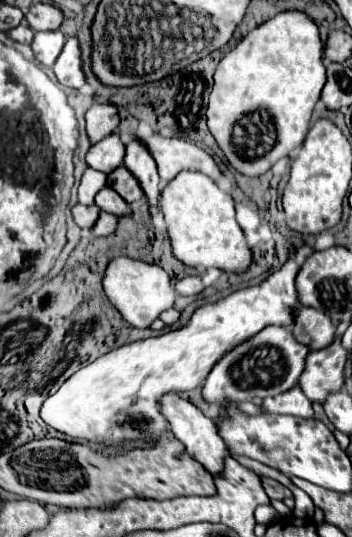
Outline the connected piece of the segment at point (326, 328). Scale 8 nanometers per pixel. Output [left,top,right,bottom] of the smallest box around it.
[292,307,336,351]

